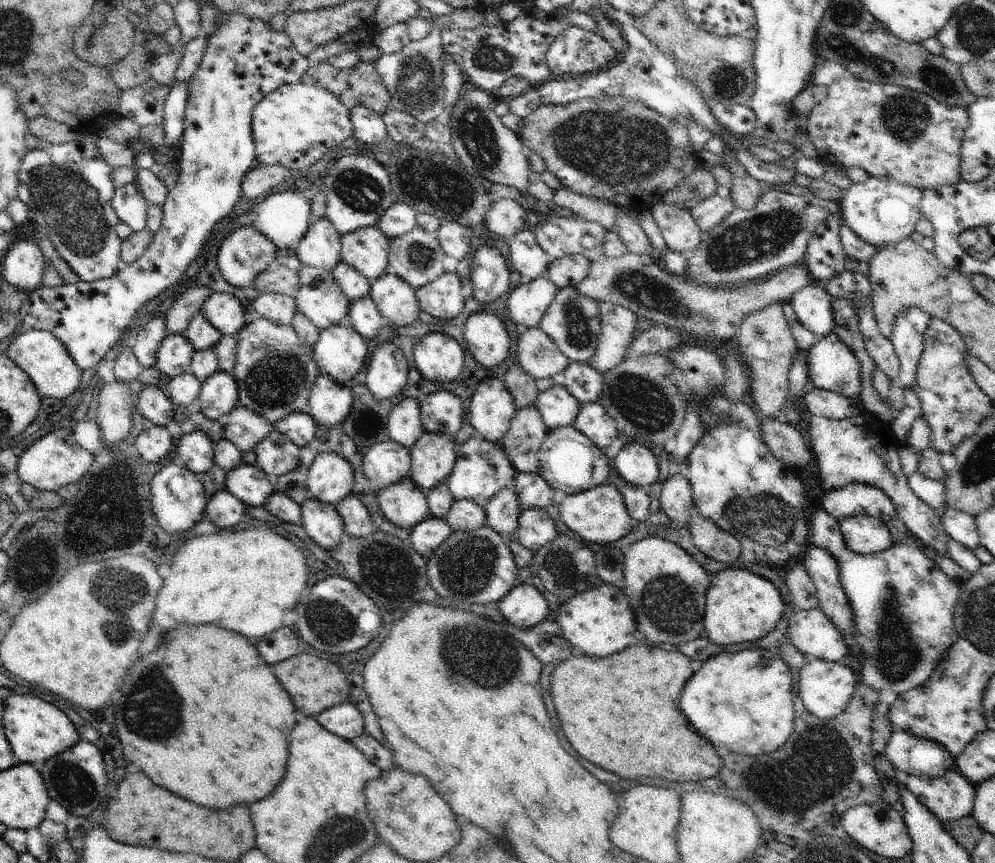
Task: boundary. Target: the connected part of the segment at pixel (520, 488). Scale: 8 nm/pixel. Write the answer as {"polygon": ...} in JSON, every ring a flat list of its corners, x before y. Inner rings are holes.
{"polygon":[[519,473,514,478,512,485,516,488,516,496,522,510,528,508,542,508,547,509,554,505,554,495,556,491,539,475,539,473]]}

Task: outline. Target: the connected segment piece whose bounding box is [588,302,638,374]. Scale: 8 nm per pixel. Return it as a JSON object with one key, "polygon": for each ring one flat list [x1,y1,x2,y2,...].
{"polygon":[[599,304,602,332,596,354,589,360,590,366,604,374,626,358,626,352,634,340,637,314,620,304]]}

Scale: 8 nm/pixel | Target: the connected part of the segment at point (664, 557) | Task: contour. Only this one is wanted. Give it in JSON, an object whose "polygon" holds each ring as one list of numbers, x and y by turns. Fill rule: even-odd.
{"polygon":[[646,536,624,551,623,591,630,600,638,630,652,642,686,644,704,630,703,618,711,574,678,544]]}

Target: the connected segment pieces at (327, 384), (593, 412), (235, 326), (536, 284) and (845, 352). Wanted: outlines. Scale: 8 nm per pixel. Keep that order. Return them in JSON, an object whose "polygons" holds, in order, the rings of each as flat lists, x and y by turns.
{"polygons":[[[319,374,308,398,310,412,318,425,328,428,338,425,352,410,353,390,351,385,340,384]],[[599,402,581,404,580,412,573,422,574,428,588,436,598,448,609,451,618,443,618,428,616,420,606,412]],[[213,292,200,311,223,335,237,335,246,324,246,314,240,300,226,292]],[[540,277,524,285,520,284,510,291,507,301,507,313,514,324,521,324,525,329,538,328,546,309,554,302,559,288,547,278]],[[834,331,823,336,807,352,810,386,832,391,846,398,861,393,860,362]]]}

